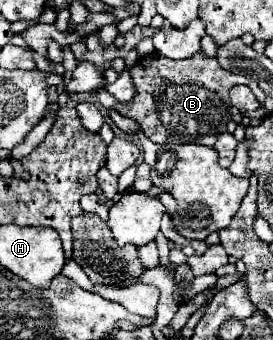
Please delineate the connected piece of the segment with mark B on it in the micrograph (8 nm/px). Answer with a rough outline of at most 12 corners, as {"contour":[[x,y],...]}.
{"contour":[[198,51],[140,57],[116,103],[152,143],[212,147],[252,79]]}

